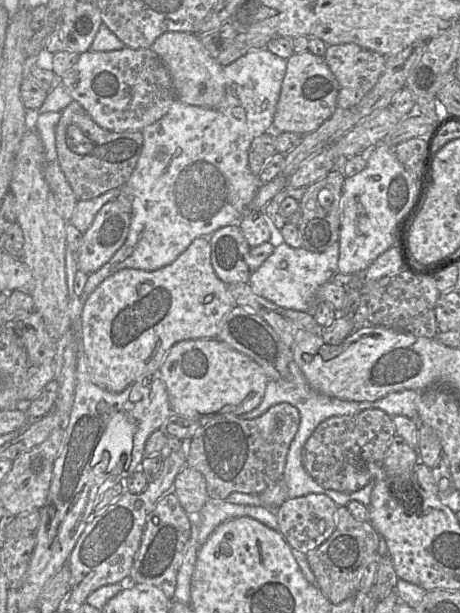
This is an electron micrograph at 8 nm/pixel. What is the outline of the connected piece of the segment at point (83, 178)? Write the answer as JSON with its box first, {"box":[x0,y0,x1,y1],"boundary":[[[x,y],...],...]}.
{"box":[56,100,142,200],"boundary":[[[73,100],[62,112],[56,127],[57,162],[78,200],[94,199],[121,188],[130,178],[142,152],[141,131],[113,132],[100,127]]]}

